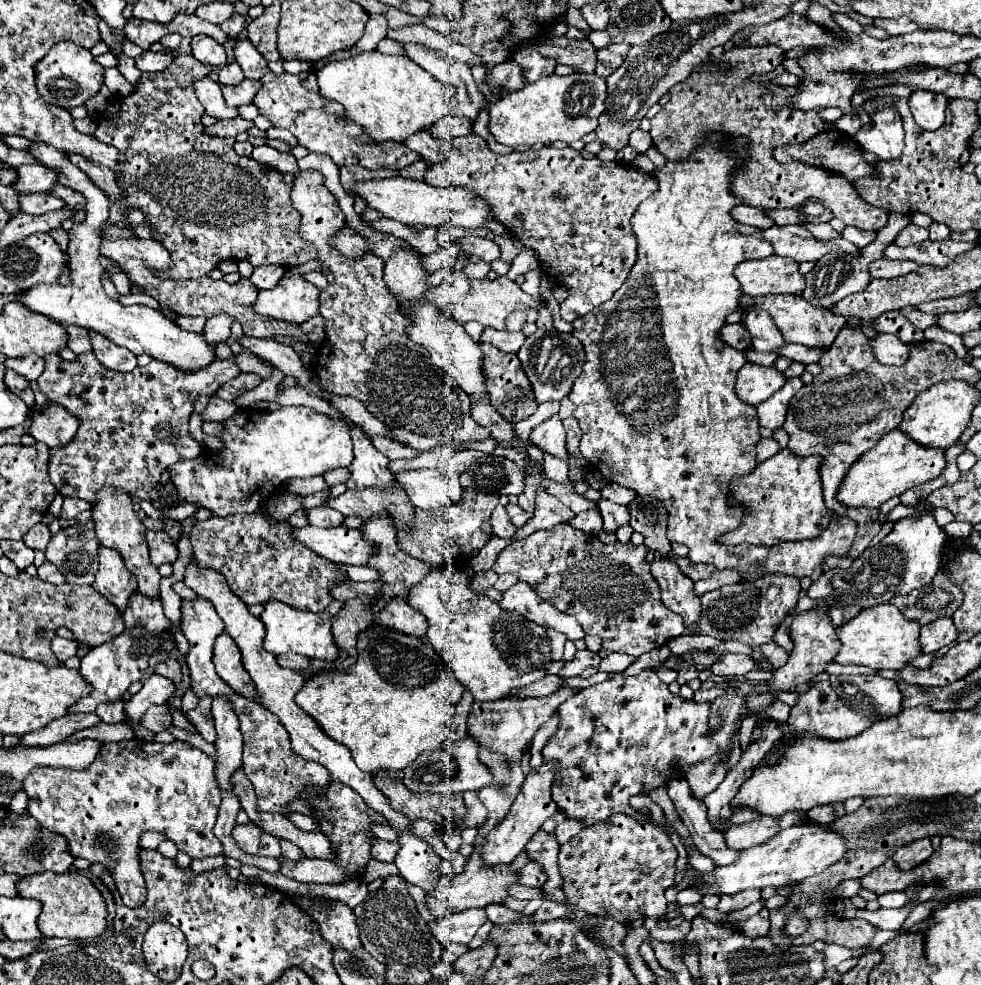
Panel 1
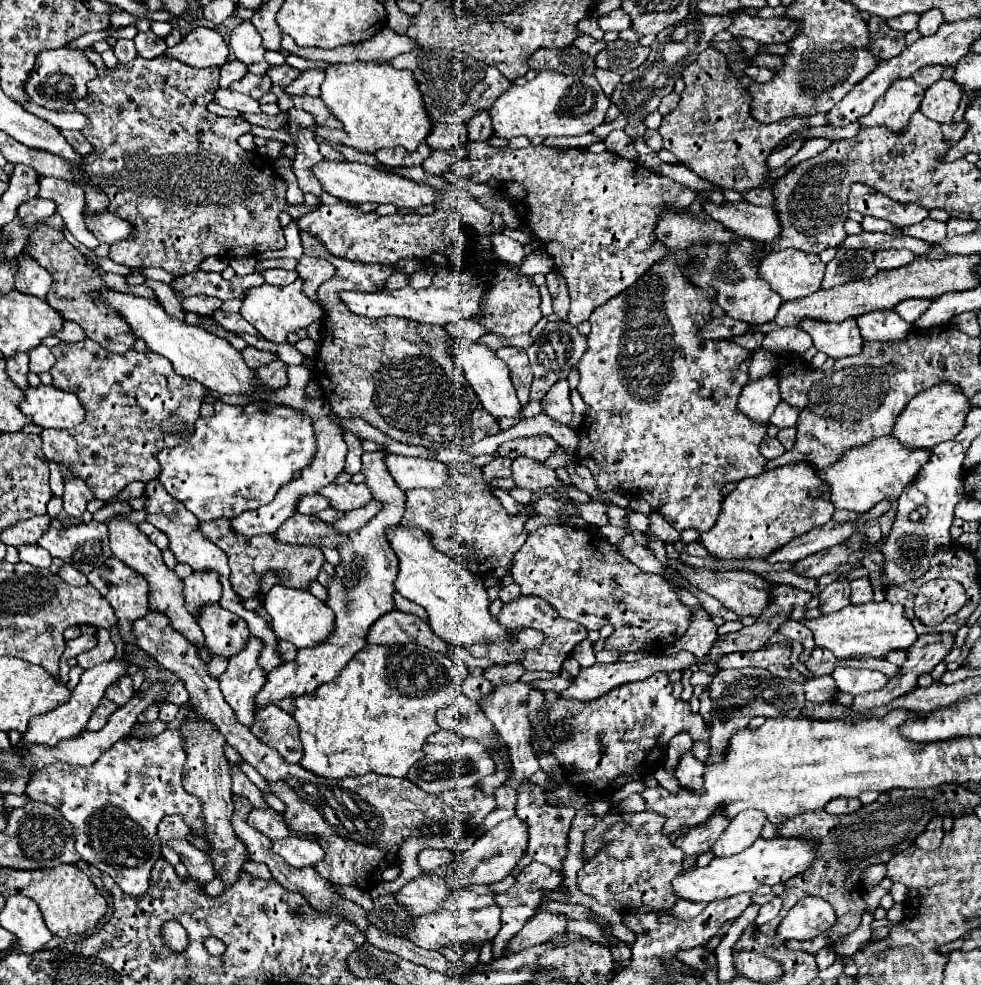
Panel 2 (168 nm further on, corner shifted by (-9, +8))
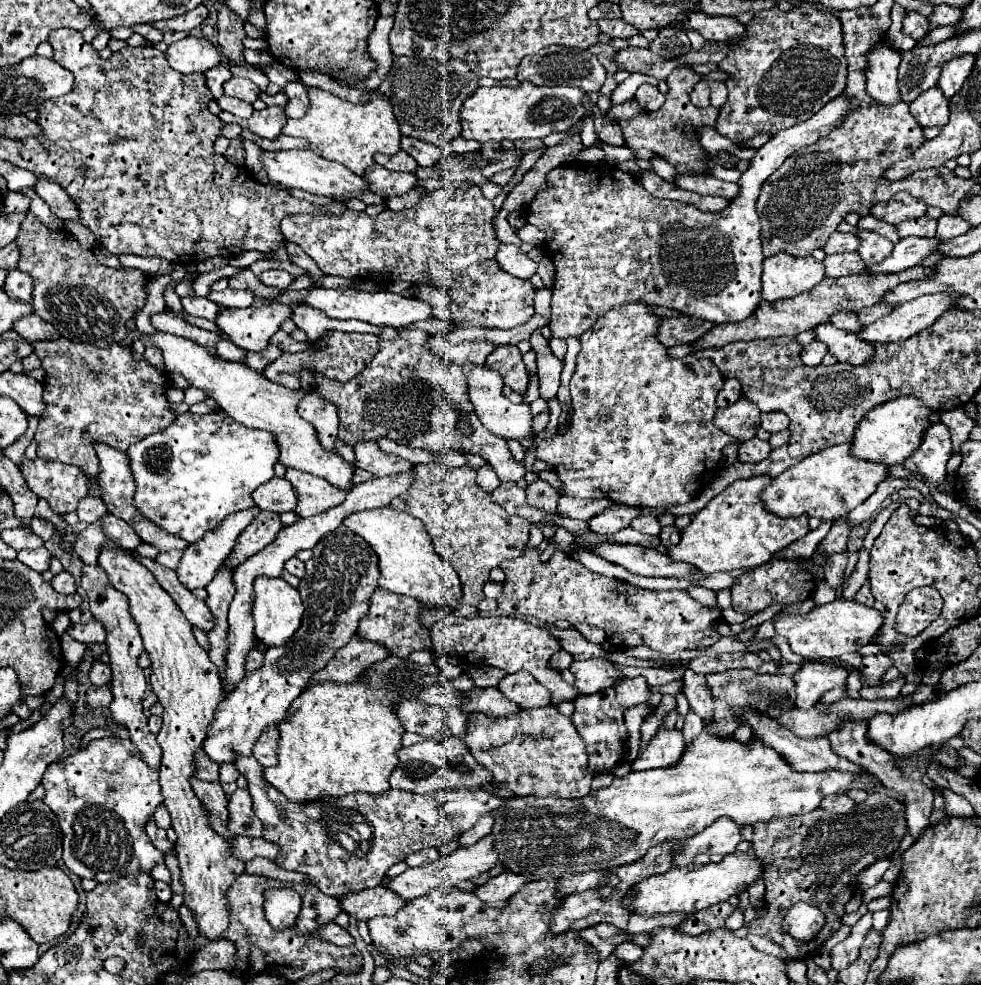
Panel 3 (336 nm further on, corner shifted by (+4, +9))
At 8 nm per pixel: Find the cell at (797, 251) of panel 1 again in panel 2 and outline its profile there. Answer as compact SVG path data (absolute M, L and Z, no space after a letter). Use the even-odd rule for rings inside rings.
M705 200L703 210L713 220L723 224L725 228L745 234L753 240L771 244L773 238L777 238L779 222L777 222L773 208L753 206L745 200L743 202L721 202L721 204L713 204L713 202Z

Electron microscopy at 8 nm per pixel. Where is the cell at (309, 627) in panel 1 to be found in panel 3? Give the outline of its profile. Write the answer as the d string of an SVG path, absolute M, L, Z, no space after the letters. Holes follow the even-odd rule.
M258 577L254 581L254 593L256 593L256 599L254 599L252 615L256 621L256 627L254 627L256 639L268 647L284 645L284 641L288 641L296 633L296 629L300 627L300 621L302 621L304 605L302 605L300 593L280 577L278 579Z

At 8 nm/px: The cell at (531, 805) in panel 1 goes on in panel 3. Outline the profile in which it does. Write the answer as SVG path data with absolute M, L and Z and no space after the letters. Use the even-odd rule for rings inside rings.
M486 835L482 837L478 843L474 845L466 845L466 847L458 847L454 853L450 853L448 857L440 857L436 859L434 863L428 863L428 865L420 865L420 867L408 867L402 875L394 877L388 887L392 891L396 891L400 897L404 899L416 899L416 897L422 897L424 893L428 893L430 889L434 887L454 887L458 881L466 881L466 879L472 879L472 877L478 877L486 871L490 871L496 863L498 863L498 853L494 849L494 835Z

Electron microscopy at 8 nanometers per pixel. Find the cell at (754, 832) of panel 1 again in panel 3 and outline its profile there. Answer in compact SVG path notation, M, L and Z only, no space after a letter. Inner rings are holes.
M720 817L710 827L706 827L702 833L686 839L684 851L682 851L682 847L676 849L676 855L674 855L676 867L690 865L694 855L698 855L698 853L708 853L708 855L732 853L736 849L736 845L740 843L740 839L742 839L740 825L736 825L730 817Z

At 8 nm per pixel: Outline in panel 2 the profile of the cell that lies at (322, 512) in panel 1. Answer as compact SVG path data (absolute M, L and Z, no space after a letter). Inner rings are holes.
M305 494L297 498L297 506L295 510L301 514L317 514L321 510L329 508L329 500L323 498L321 494Z

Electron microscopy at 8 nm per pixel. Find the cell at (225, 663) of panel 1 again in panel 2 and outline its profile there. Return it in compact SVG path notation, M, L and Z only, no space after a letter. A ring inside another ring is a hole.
M207 604L199 610L199 626L205 632L207 646L213 654L233 656L249 638L249 628L243 618L221 608L219 604Z

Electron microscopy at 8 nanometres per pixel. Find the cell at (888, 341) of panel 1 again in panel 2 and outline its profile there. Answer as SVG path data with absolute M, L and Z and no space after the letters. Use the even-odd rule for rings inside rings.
M893 310L869 312L869 314L863 314L863 316L855 318L855 322L857 322L857 326L861 330L861 336L865 340L879 340L879 342L887 342L887 340L889 342L899 342L913 328Z

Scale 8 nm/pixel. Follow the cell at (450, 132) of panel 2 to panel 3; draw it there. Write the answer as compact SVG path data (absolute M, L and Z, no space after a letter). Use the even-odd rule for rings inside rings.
M402 137L400 147L410 153L418 165L422 167L430 167L436 165L442 157L444 157L444 149L440 145L428 145L426 141L420 139L412 139L412 137Z

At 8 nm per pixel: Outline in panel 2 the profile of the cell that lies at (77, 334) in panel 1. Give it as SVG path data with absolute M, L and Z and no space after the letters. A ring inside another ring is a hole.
M63 322L63 328L59 332L55 332L53 336L57 336L63 342L81 342L81 338L85 338L85 332L75 324L75 322Z

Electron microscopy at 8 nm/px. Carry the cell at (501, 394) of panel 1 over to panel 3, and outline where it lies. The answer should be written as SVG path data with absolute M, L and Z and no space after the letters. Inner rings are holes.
M512 345L498 347L486 359L486 365L490 369L496 369L502 375L504 383L508 387L512 387L514 391L518 391L518 393L526 391L526 387L528 387L528 373L526 373L526 367L522 363L522 353L518 351L518 347L512 347Z

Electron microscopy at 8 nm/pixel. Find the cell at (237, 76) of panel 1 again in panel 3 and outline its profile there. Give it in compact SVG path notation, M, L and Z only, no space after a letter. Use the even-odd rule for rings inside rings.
M216 65L212 69L206 71L206 87L212 91L212 95L218 99L224 95L222 91L222 83L228 81L232 77L232 71L228 65Z

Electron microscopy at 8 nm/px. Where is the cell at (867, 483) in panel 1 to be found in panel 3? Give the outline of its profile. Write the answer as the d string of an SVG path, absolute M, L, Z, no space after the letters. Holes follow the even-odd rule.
M842 443L802 459L772 479L772 485L768 485L762 493L762 501L768 505L766 509L778 517L798 517L806 513L810 517L836 521L864 503L876 491L878 483L886 477L890 477L888 465L860 461L858 457L852 457L852 445Z

